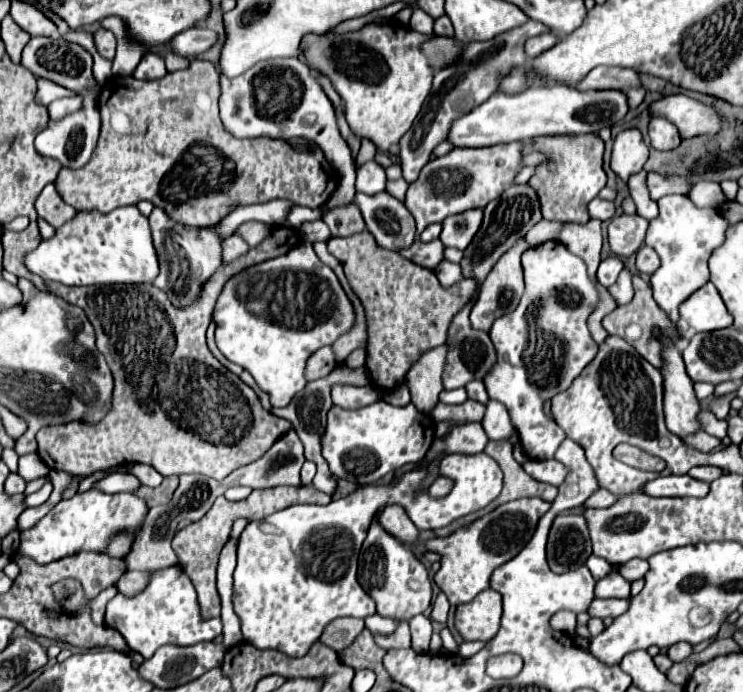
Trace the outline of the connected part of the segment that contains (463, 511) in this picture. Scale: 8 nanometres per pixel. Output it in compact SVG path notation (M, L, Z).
M454 453L442 457L442 461L438 463L436 477L446 477L454 481L454 487L444 497L432 497L428 489L422 489L422 481L428 475L430 475L428 467L418 471L406 471L396 481L360 487L348 497L330 501L328 505L292 505L262 521L248 523L238 541L238 565L234 571L234 593L232 593L232 605L234 613L240 619L244 641L254 645L256 649L276 649L286 653L288 657L304 657L312 649L312 645L320 639L322 631L330 621L338 617L364 619L376 613L374 599L366 595L366 591L358 585L356 563L362 541L366 539L366 533L378 509L388 505L400 505L406 509L408 517L414 521L418 529L440 529L460 517L466 517L490 505L502 493L504 485L500 465L486 453L476 455Z

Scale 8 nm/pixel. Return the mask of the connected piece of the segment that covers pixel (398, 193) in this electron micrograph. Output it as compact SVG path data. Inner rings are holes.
M398 179L398 181L388 181L386 185L386 191L390 191L390 195L398 197L400 201L406 197L406 191L408 191L408 183L404 179Z

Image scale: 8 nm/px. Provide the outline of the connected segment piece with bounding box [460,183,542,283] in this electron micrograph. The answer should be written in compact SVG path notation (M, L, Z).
M512 185L508 187L500 199L490 201L490 205L486 205L484 209L484 219L482 219L482 227L478 229L478 233L474 235L472 243L466 247L464 251L464 259L462 259L462 271L464 277L476 277L480 283L486 279L486 275L490 273L490 269L496 265L496 261L518 241L522 239L538 221L542 221L542 211L540 211L540 199L538 193L528 185Z

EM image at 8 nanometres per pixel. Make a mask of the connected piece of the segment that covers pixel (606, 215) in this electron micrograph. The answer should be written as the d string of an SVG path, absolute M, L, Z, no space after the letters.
M594 199L590 203L590 217L592 219L600 219L600 221L606 221L606 219L612 219L616 215L616 209L618 205L614 201L606 201L606 199Z

